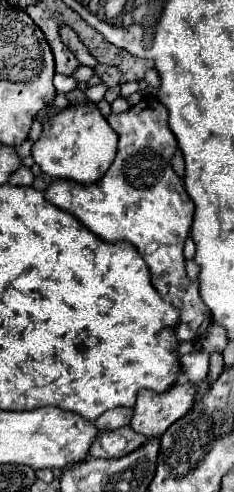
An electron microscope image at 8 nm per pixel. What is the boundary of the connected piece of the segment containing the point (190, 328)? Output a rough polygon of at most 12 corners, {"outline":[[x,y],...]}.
{"outline":[[147,95],[109,113],[119,145],[91,185],[45,199],[103,241],[135,245],[197,341],[211,313],[185,275],[195,207],[177,141]]}

